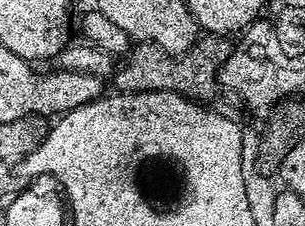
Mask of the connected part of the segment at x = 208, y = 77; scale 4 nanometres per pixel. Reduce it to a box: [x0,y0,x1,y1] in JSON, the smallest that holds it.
[114,40,222,104]

